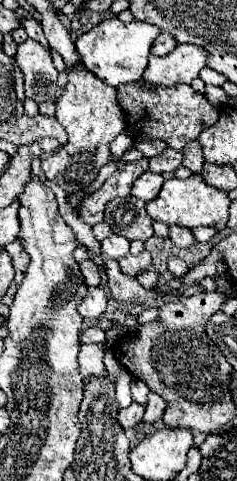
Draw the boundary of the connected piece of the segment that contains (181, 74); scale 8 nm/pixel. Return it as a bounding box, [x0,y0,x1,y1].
[143,44,207,84]

